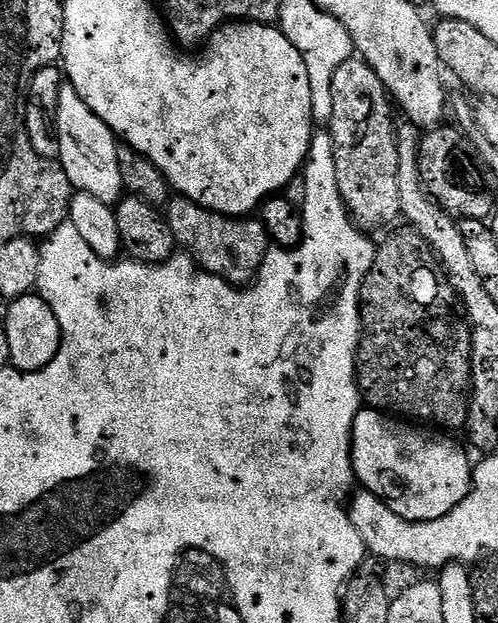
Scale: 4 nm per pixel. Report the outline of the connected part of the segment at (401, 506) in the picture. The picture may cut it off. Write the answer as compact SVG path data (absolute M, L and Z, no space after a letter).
M378 409L367 410L359 410L350 440L355 480L383 499L392 513L410 523L436 521L452 513L470 492L472 462L469 457L450 440L453 438L449 434L411 425Z

